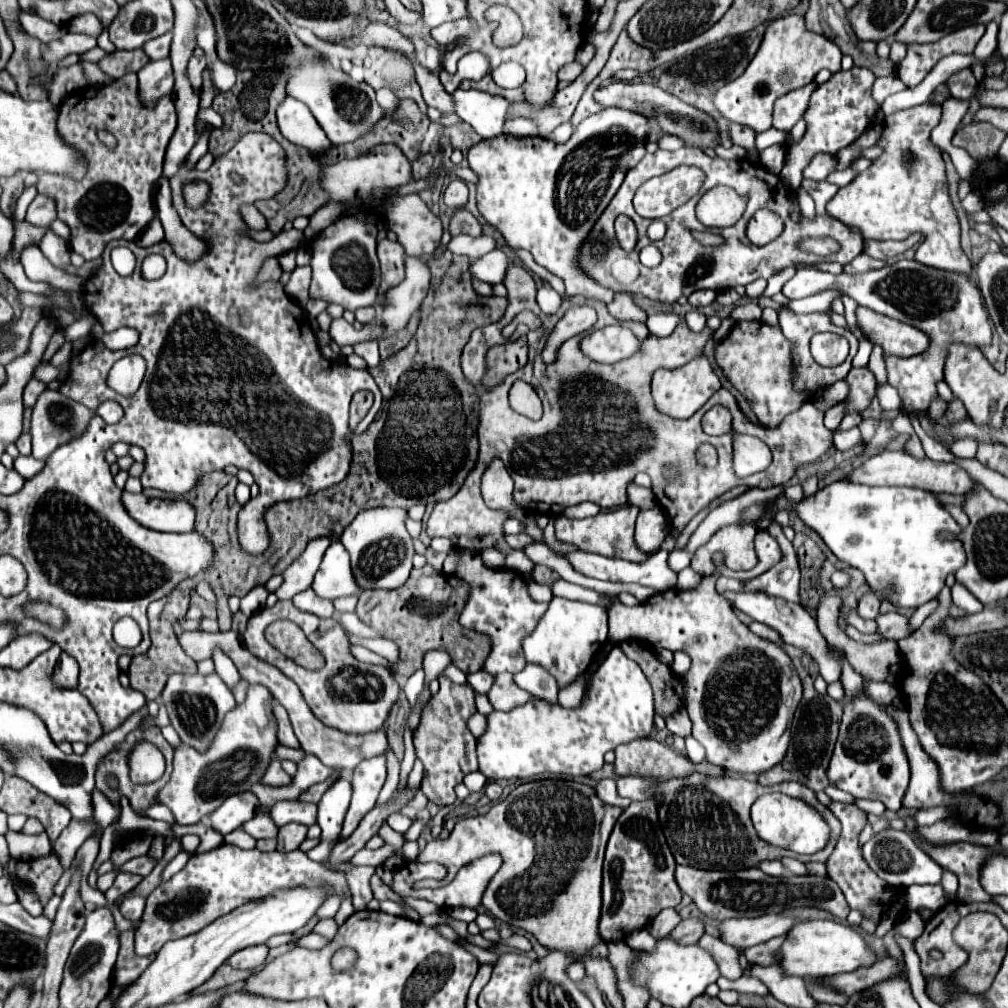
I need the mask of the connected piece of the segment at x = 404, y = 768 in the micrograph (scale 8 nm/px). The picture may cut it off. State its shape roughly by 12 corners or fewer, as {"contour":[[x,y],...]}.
{"contour":[[404,728],[405,752],[396,792],[406,786],[416,759],[412,730]]}

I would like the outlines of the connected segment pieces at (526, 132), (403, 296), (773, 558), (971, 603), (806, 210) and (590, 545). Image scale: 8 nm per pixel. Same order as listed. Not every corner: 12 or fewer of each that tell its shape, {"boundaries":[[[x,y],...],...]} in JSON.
{"boundaries":[[[508,120],[504,130],[514,136],[536,136],[532,120]],[[406,256],[406,278],[388,292],[384,338],[404,328],[430,286],[424,260]],[[768,532],[756,534],[756,568],[720,574],[740,582],[764,574],[782,558],[778,542]],[[958,582],[952,586],[952,602],[968,614],[984,606]],[[800,188],[802,214],[814,218],[814,200]],[[640,508],[556,520],[556,540],[608,558],[644,562],[634,542]]]}

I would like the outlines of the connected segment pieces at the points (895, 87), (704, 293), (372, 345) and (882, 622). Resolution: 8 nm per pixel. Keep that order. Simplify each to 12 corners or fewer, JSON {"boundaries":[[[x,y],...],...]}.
{"boundaries":[[[888,76],[878,78],[872,86],[872,98],[878,104],[878,116],[882,118],[882,102],[904,90],[900,80]],[[696,290],[688,300],[694,308],[708,306],[715,301],[717,292]],[[376,341],[354,344],[354,352],[376,366],[381,361],[379,346]],[[898,612],[880,614],[876,634],[900,640],[910,634],[908,618]]]}

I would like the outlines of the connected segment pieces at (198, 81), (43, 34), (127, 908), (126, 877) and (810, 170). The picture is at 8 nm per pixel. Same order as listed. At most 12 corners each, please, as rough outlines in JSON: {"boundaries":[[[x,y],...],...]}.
{"boundaries":[[[192,56],[188,62],[188,78],[194,88],[202,88],[204,58]],[[20,10],[22,28],[48,44],[64,34],[64,28],[40,16]],[[144,896],[126,898],[120,914],[134,924],[144,912]],[[118,874],[104,894],[108,902],[130,892],[142,882],[142,876]],[[828,154],[812,158],[804,178],[824,180],[836,170],[836,158]]]}

